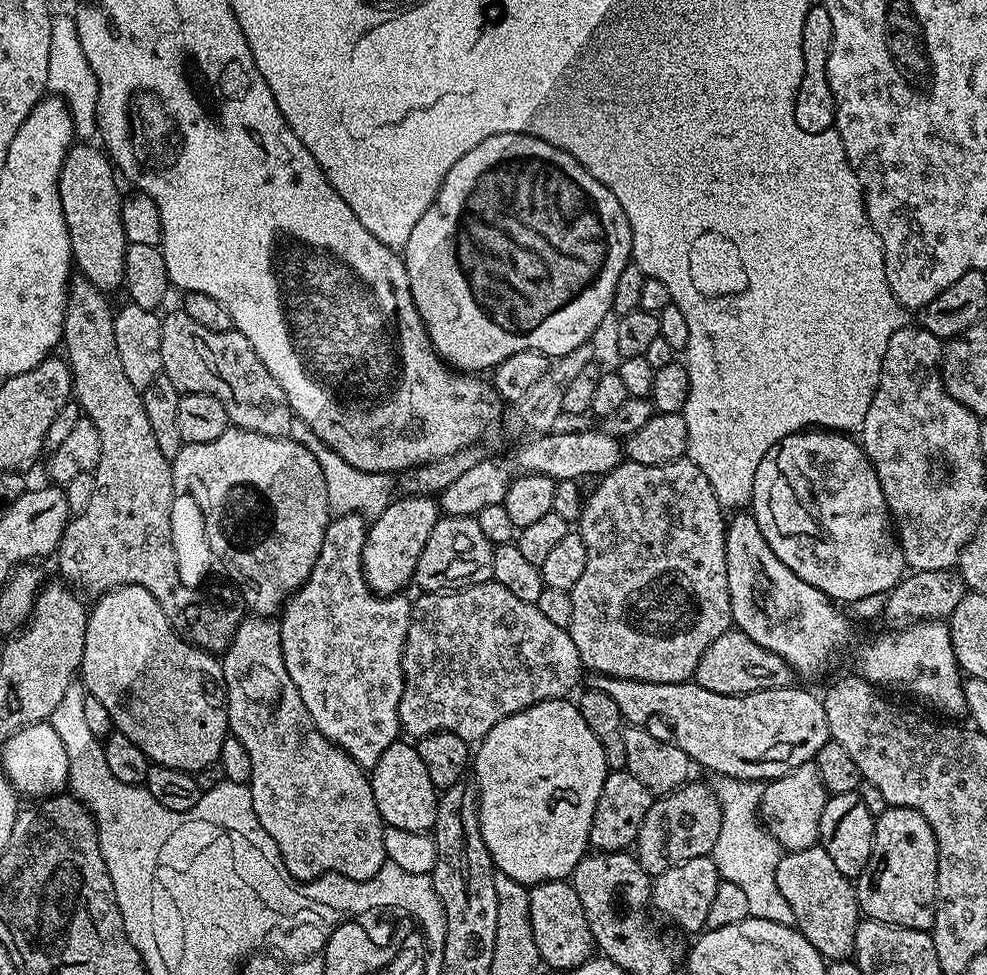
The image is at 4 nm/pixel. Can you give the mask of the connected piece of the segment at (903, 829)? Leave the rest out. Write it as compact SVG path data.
M888 807L876 817L870 862L855 881L856 901L869 920L928 932L936 917L938 846L930 822L918 810Z

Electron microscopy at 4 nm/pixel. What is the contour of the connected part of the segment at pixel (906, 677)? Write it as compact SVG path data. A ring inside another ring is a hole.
M919 620L916 624L903 625L902 630L888 631L892 632L884 632L877 640L872 640L869 644L861 646L859 675L863 676L868 683L883 686L885 689L905 688L910 695L921 696L926 703L941 708L948 715L945 717L960 718L956 717L960 715L963 717L966 709L962 673L954 658L954 646L947 623L944 620Z

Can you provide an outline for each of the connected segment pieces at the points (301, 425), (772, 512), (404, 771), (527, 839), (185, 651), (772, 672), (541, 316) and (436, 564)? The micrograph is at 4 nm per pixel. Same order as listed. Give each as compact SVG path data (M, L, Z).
M298 418L293 419L290 438L294 442L306 446L306 450L310 450L310 454L314 454L318 466L322 466L322 478L326 478L328 507L336 516L355 514L365 518L375 518L382 514L382 510L386 510L386 506L392 504L394 480L389 473L367 472L358 470L358 466L350 466L350 462L346 462L346 458L342 458L342 454L334 454L334 450L330 450L330 446L326 446L326 442L322 442L322 438L318 438L318 434L314 434L314 430L310 430L310 426L306 426L306 422L302 422Z
M832 430L798 431L791 436L782 438L765 454L762 462L758 465L757 474L754 475L750 503L750 515L758 522L758 530L762 530L762 538L766 538L770 550L774 550L777 558L786 562L786 566L790 566L790 570L794 570L794 574L798 574L798 578L802 578L802 582L810 582L810 586L822 590L831 600L837 602L849 602L858 598L866 598L870 594L889 593L900 583L906 572L904 555L900 549L899 539L894 535L892 517L888 514L888 503L882 494L878 474L874 470L870 458L865 454L863 447L857 441L855 444L852 440L854 439L851 435L837 434Z
M403 742L391 744L370 769L370 779L374 802L378 802L378 814L387 827L427 833L435 829L438 790L434 782L430 782L430 774L415 746Z
M568 698L543 700L526 710L510 714L510 718L502 718L502 722L498 722L498 726L494 726L494 730L490 730L484 735L484 739L479 741L477 748L480 749L477 752L475 749L474 752L474 772L476 768L474 783L480 794L480 829L486 842L486 850L492 855L492 863L499 871L525 886L541 884L547 880L568 880L571 877L578 862L589 851L588 835L594 818L594 806L598 806L598 794L602 794L604 779L610 771L606 754L602 750L602 742L594 738L590 726L586 726L586 721L582 719L579 707L570 701Z
M123 584L120 588L111 588L109 592L105 592L93 604L96 605L93 608L91 605L88 612L86 642L82 650L82 662L80 663L78 676L86 689L87 695L98 698L98 702L102 702L102 706L106 706L106 711L110 713L110 718L112 719L113 729L126 734L126 738L130 738L130 742L134 742L134 746L138 746L138 750L142 750L142 754L146 754L152 764L170 766L174 770L195 774L198 770L202 770L202 766L217 763L220 758L220 751L222 750L222 742L230 734L228 727L228 690L224 687L223 682L223 663L213 653L202 650L184 639L172 627L172 623L168 621L166 614L162 614L162 606L158 606L154 594L150 594L150 590L146 590L142 586Z
M739 630L724 632L702 654L696 667L695 683L702 685L706 690L714 690L714 694L727 696L744 696L748 692L761 692L771 688L786 688L793 683L794 673L792 667L762 646L754 642L746 633Z
M494 134L486 138L486 142L478 142L470 154L458 158L458 162L450 166L450 174L446 174L436 201L426 214L422 214L422 218L418 218L414 231L404 244L402 255L414 306L436 353L453 369L480 374L483 368L495 369L497 364L510 358L510 354L518 354L522 350L538 350L543 356L559 358L589 343L596 327L612 312L614 286L618 286L622 270L626 270L632 259L632 235L630 222L622 206L618 206L618 198L614 198L614 194L610 194L610 190L606 190L606 186L602 186L602 182L591 176L575 158L566 154L566 150L526 134Z
M441 515L434 530L430 530L430 538L426 538L426 546L422 546L422 558L418 558L414 577L415 587L427 594L489 583L492 580L493 547L486 534L482 534L475 516Z

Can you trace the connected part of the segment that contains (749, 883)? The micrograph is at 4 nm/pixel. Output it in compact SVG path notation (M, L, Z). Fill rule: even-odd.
M721 776L715 782L717 784L714 784L714 791L722 810L722 830L718 830L718 842L714 842L711 858L720 872L720 879L734 882L734 886L739 886L746 893L750 905L749 916L762 918L766 922L795 925L794 910L790 910L790 902L782 898L782 890L778 890L776 885L776 871L782 855L780 843L758 819L760 799L764 794L763 787L754 780L735 780L729 776Z

